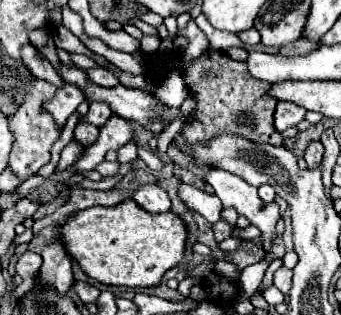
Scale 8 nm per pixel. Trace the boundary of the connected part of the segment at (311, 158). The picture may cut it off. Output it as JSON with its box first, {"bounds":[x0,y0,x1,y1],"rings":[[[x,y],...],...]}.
{"bounds":[304,141,324,169],"rings":[[[314,141],[314,143],[310,143],[310,145],[308,145],[306,155],[304,155],[308,169],[312,169],[312,167],[320,165],[320,161],[322,161],[322,153],[324,153],[324,147],[322,147],[322,143],[320,143],[320,141]]]}

